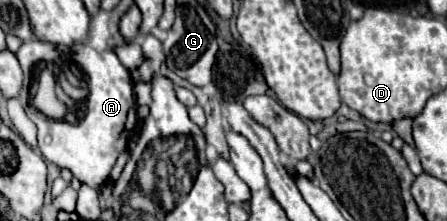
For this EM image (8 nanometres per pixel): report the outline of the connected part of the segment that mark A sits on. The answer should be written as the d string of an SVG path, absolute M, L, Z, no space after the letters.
M80 46L84 58L74 56L74 61L83 71L89 66L96 66L96 74L88 74L88 100L86 100L86 116L78 124L70 124L66 120L52 120L34 106L28 104L28 90L22 90L20 100L28 118L38 126L38 146L40 152L60 168L68 168L80 182L86 182L92 188L100 188L118 158L118 154L126 148L130 134L136 128L136 104L134 104L134 84L130 72L122 66L118 56L112 50L96 52L90 46Z

